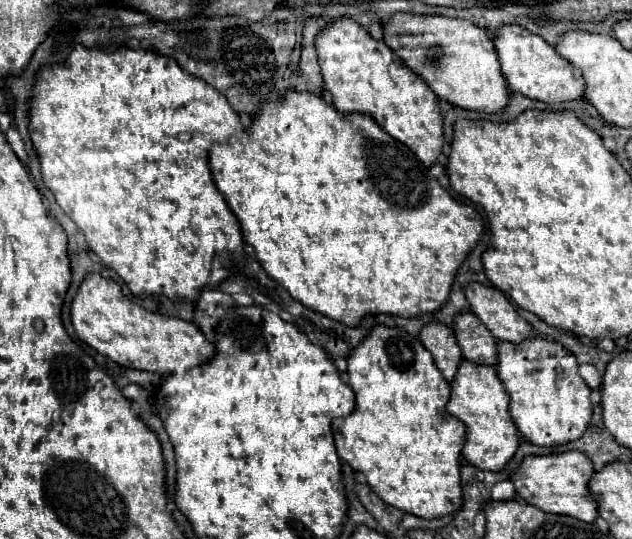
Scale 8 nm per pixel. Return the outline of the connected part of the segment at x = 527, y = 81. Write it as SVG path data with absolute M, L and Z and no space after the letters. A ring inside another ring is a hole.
M500 26L496 30L494 46L500 56L502 72L512 92L524 94L528 98L534 98L546 104L584 100L586 80L582 76L582 70L578 70L568 60L564 60L550 44L544 42L542 36L532 34L522 26Z

